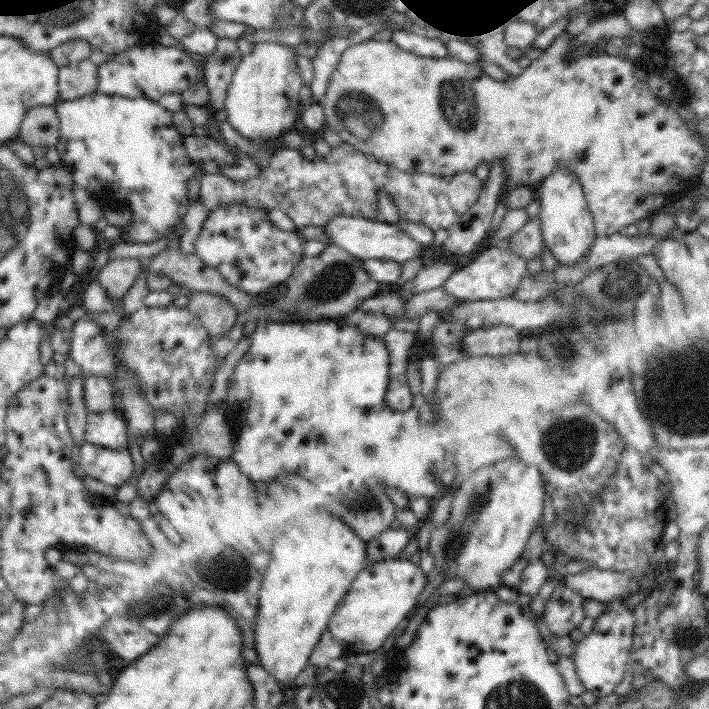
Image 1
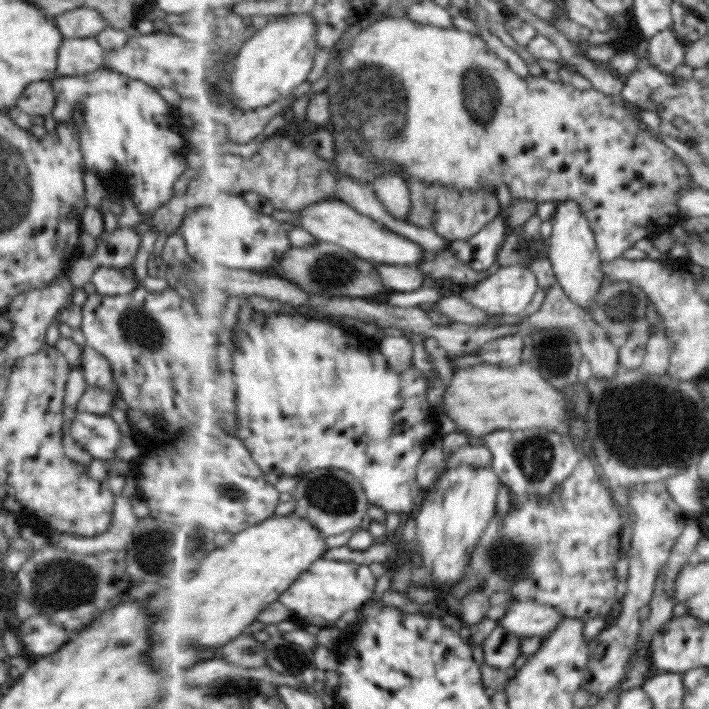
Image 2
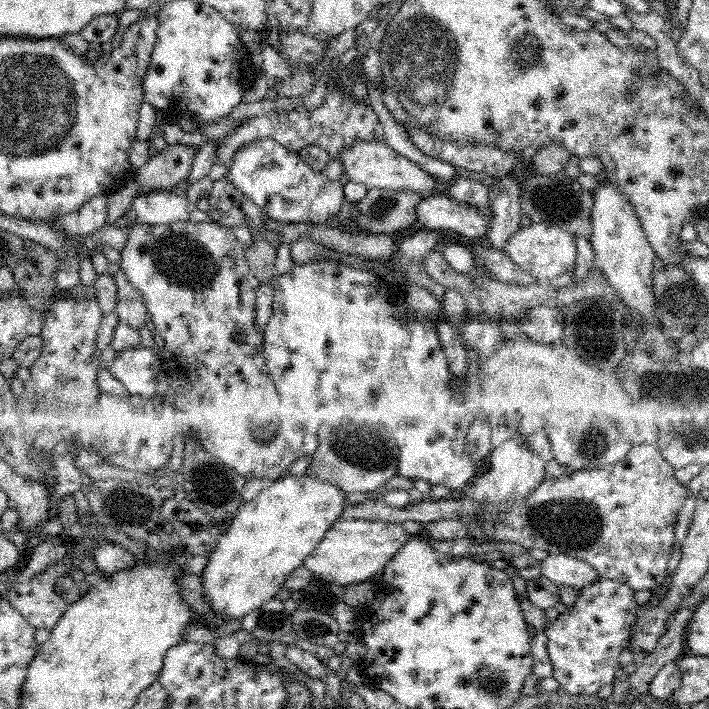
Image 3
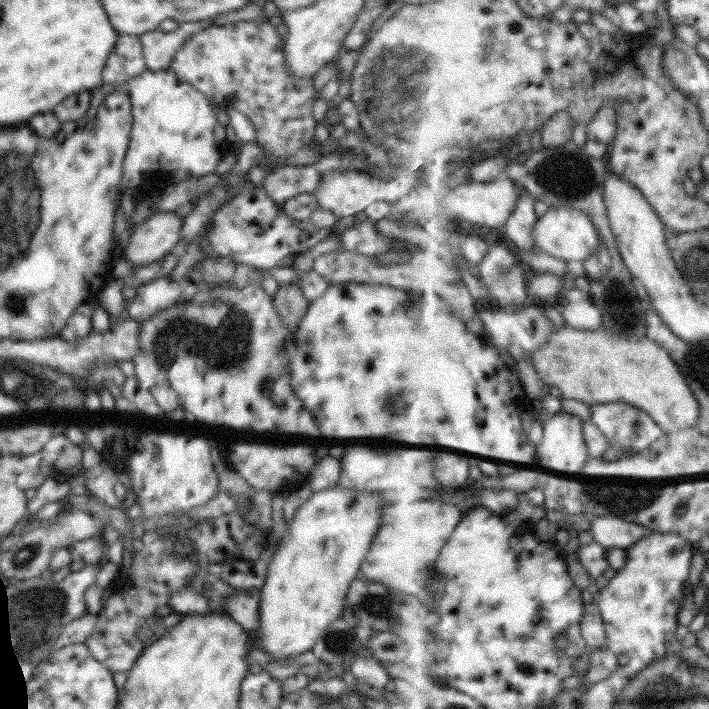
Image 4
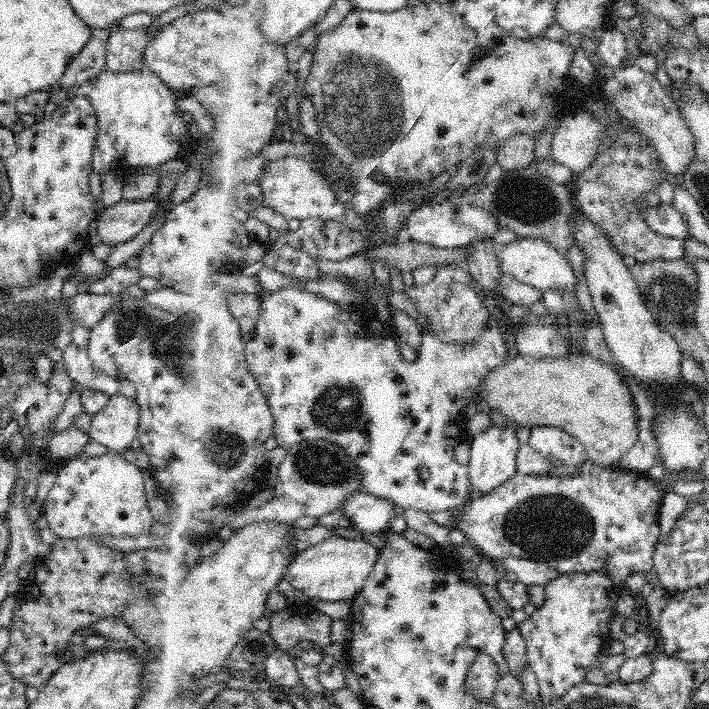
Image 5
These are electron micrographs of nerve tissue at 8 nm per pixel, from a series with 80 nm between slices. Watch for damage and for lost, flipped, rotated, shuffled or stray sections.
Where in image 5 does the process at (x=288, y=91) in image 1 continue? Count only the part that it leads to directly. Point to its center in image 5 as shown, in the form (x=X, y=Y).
(x=293, y=5)

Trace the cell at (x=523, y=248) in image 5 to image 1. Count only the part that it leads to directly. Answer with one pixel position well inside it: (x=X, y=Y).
(x=493, y=275)

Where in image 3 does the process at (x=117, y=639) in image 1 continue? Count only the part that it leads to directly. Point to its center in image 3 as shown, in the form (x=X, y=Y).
(x=110, y=557)

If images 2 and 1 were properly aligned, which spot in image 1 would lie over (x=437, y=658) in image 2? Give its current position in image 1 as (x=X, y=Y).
(x=494, y=628)

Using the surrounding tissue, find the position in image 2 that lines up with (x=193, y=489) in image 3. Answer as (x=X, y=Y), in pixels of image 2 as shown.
(x=143, y=557)

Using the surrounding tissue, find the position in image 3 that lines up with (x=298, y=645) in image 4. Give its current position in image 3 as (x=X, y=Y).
(x=227, y=616)

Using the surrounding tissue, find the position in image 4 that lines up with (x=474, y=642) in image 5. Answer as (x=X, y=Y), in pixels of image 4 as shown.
(x=547, y=611)

